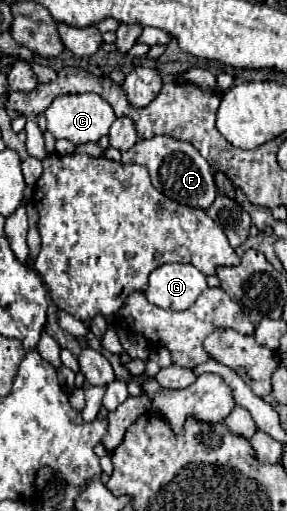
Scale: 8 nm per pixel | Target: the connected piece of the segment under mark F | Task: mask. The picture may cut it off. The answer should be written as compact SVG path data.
M154 136L150 140L138 140L128 152L122 154L122 164L146 166L152 176L154 188L178 204L206 210L212 206L216 198L214 172L190 142L180 142L170 136Z

